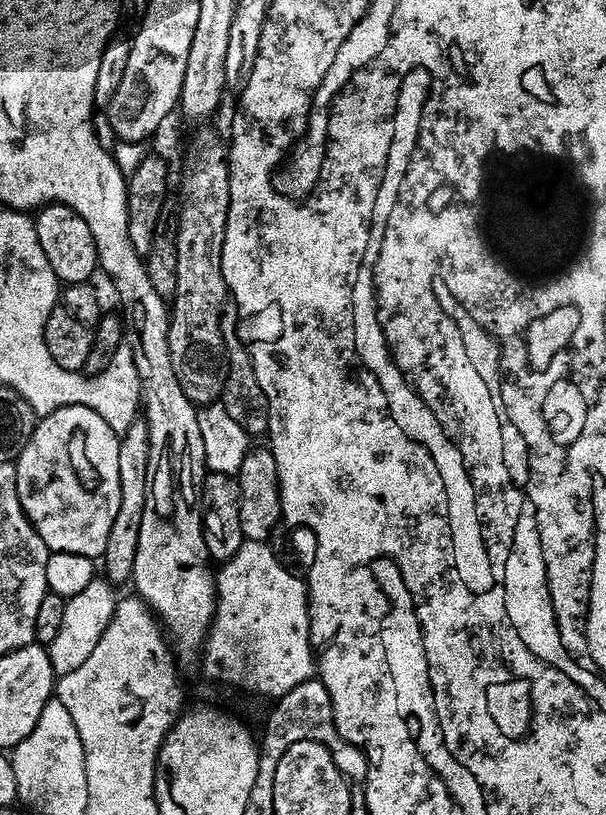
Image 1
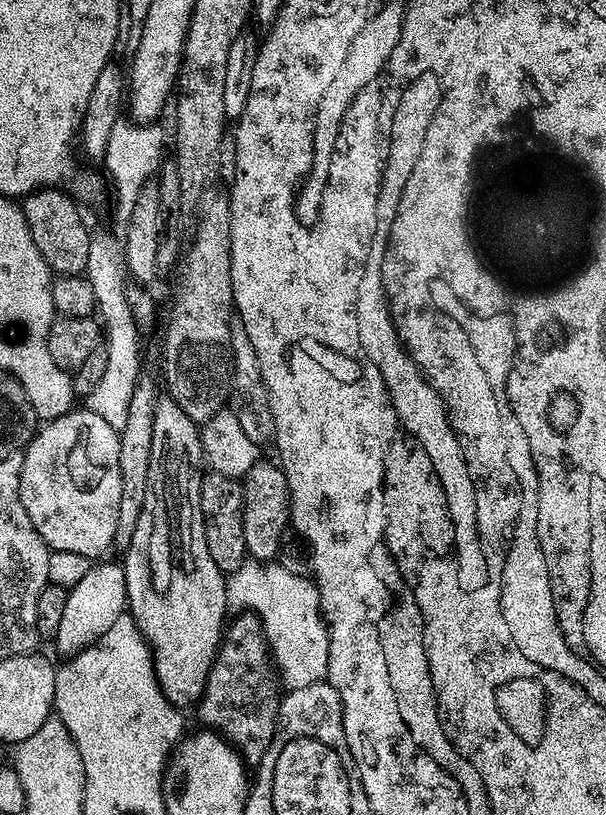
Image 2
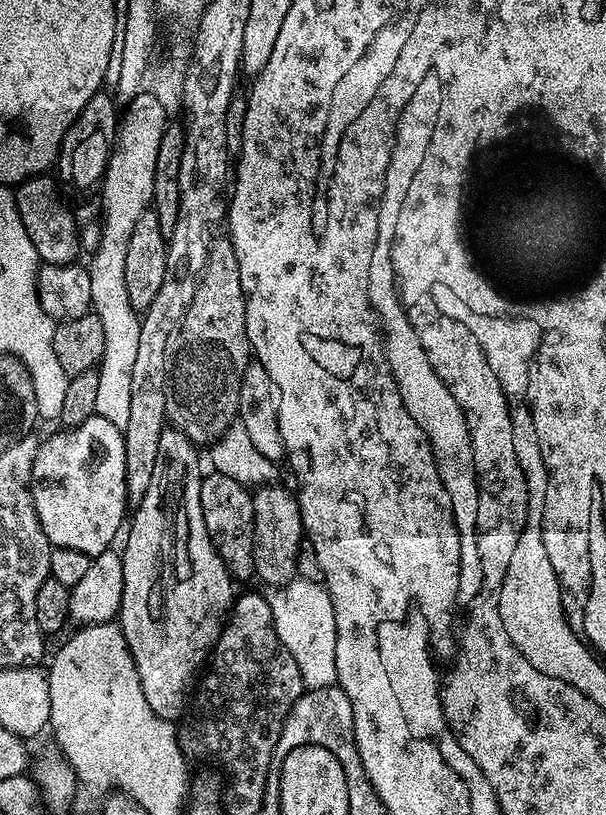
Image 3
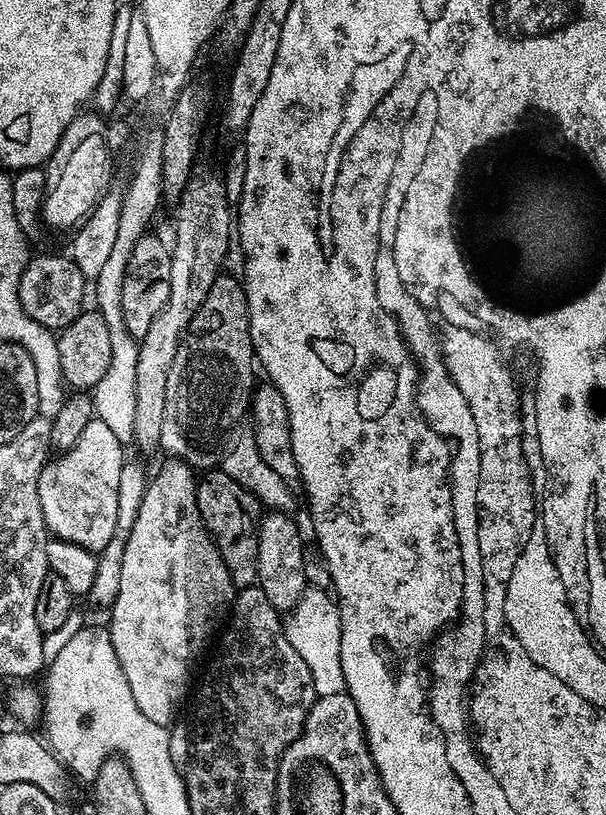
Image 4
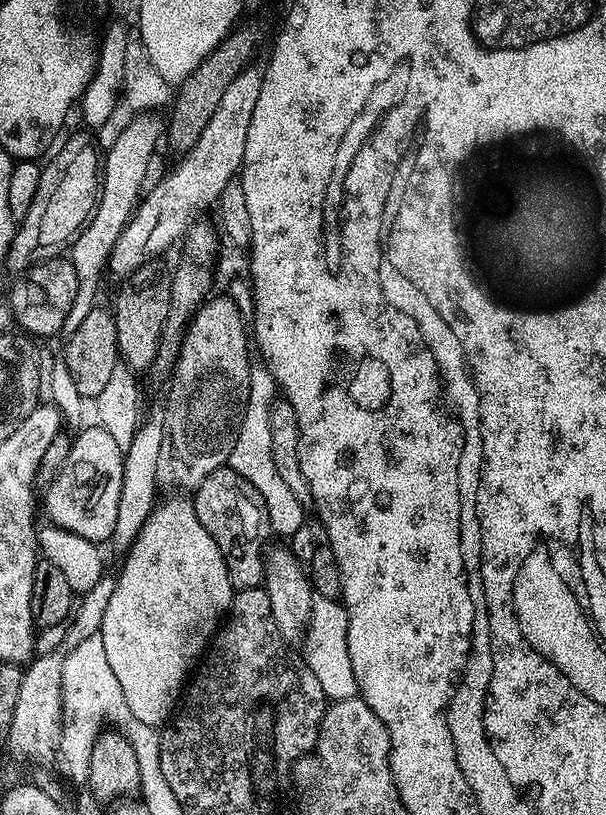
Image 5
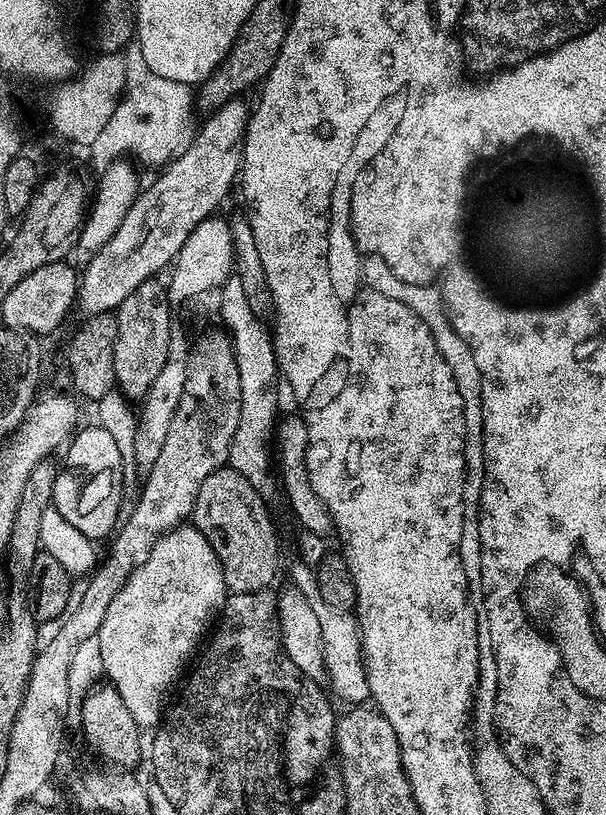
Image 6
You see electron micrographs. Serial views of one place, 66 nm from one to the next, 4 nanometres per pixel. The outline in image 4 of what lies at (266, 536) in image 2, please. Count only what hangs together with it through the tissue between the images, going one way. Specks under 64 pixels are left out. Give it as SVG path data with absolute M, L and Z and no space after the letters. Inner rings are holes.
M268 510L261 515L258 529L258 574L256 584L270 598L277 612L287 614L300 601L306 583L304 578L304 540L300 528L286 512Z

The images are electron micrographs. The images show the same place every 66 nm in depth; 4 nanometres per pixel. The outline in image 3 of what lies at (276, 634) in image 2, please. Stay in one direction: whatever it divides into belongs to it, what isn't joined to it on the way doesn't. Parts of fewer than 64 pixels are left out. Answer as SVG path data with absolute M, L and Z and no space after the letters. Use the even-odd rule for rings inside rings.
M302 579L275 589L268 596L268 605L276 621L276 633L286 646L290 658L300 667L305 689L331 688L336 684L334 666L334 646L336 645L336 623L334 622L334 602L323 583Z

